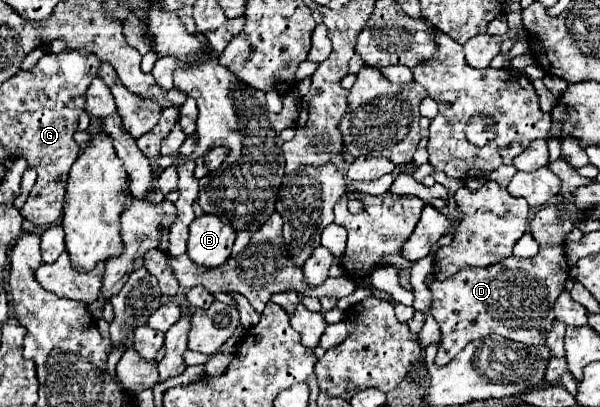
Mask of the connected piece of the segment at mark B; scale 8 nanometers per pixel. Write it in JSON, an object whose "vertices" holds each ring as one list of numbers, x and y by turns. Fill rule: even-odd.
{"vertices":[[203,214,189,226,187,254,205,268,219,268,227,262,235,240,233,228,227,228,217,216]]}

